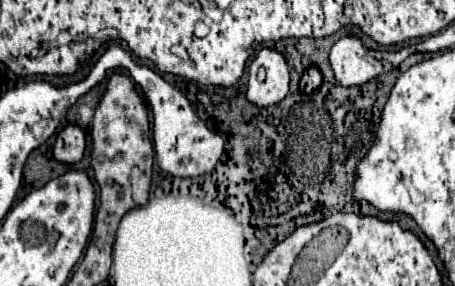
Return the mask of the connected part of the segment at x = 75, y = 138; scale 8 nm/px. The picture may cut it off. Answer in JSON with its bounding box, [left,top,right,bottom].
[53,125,85,163]

